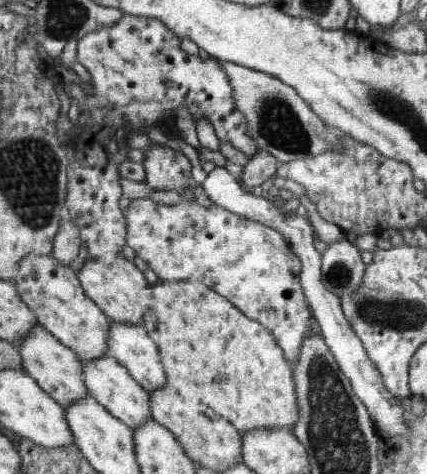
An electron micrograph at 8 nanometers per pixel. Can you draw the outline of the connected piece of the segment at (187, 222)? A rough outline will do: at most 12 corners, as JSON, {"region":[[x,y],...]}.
{"region":[[183,198],[128,202],[127,246],[270,330],[314,331],[278,230]]}

